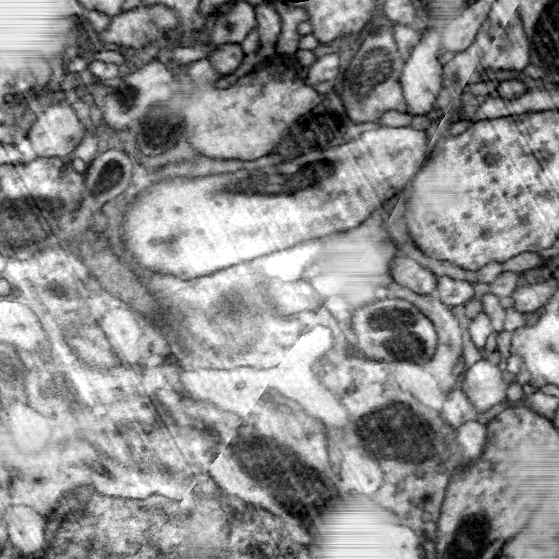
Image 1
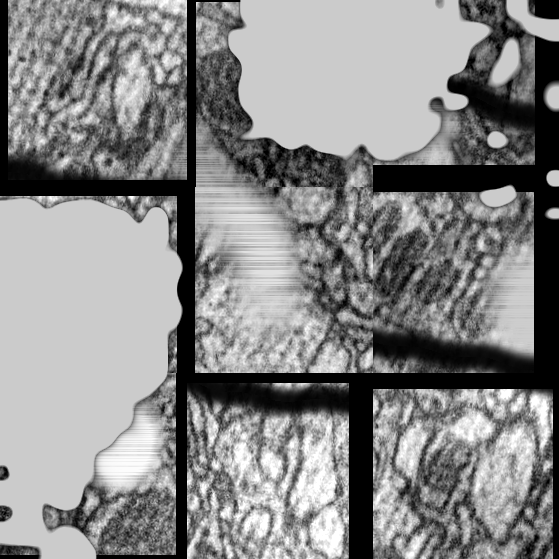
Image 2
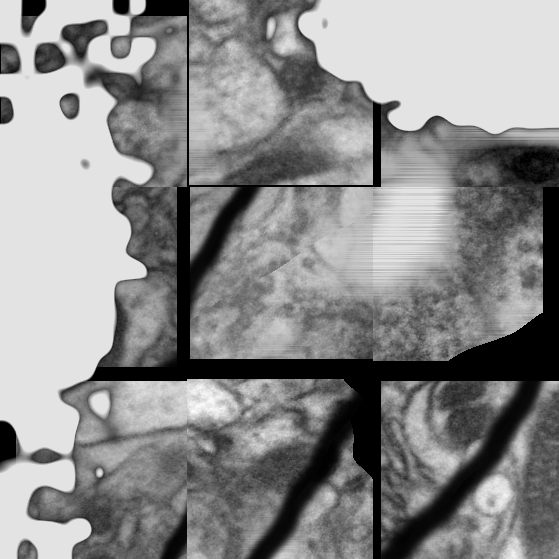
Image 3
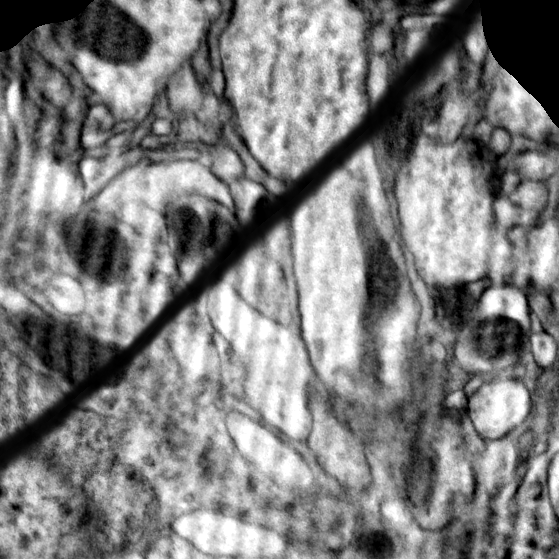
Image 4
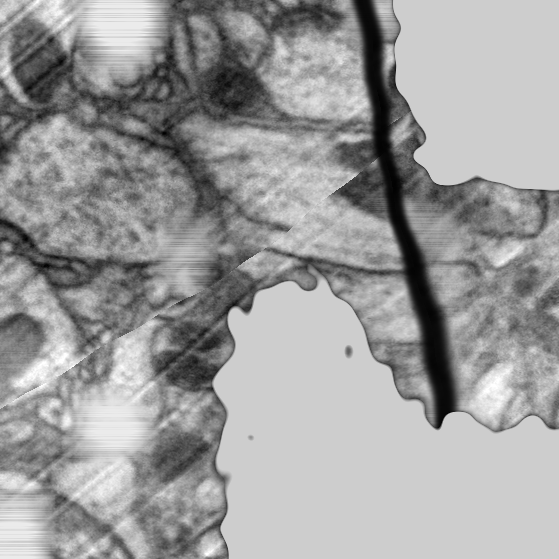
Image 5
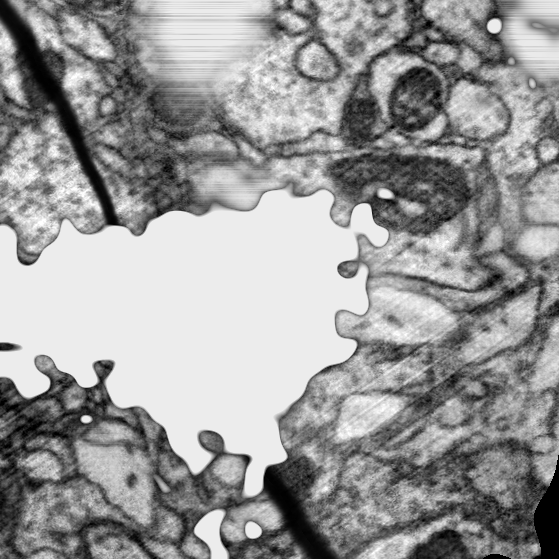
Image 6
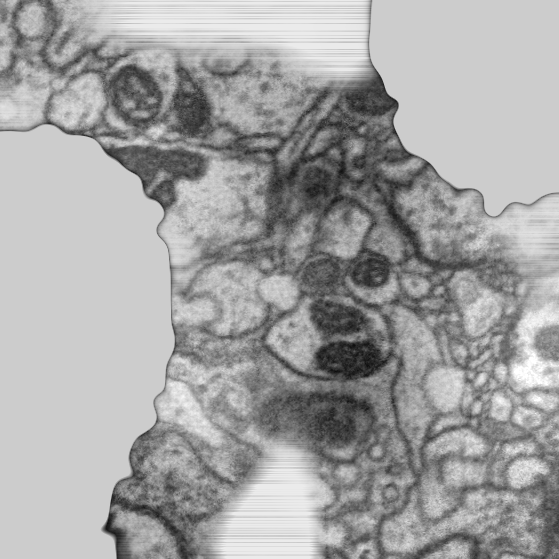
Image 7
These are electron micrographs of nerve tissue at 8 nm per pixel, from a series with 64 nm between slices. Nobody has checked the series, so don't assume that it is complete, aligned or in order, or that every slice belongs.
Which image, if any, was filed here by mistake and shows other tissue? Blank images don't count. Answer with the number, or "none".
2

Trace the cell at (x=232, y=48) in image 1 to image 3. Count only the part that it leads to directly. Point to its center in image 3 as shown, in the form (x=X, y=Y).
(x=198, y=49)

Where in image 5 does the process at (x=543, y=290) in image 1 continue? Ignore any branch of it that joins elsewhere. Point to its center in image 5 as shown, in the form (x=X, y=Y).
(x=86, y=301)

